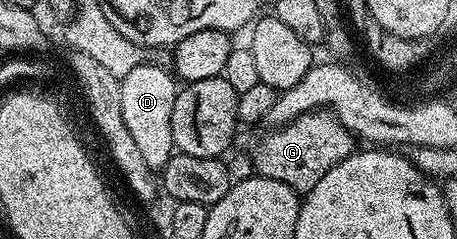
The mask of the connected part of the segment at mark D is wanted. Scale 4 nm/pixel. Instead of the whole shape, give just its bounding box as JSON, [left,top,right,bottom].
[120,61,178,169]

